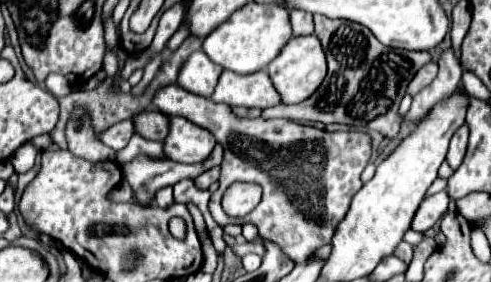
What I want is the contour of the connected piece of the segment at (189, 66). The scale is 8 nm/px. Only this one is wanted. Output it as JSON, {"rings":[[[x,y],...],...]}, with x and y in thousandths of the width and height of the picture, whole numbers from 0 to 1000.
{"rings":[[[393,181],[373,223],[360,294],[397,337],[430,344],[450,252],[450,230],[434,223],[413,181]]]}

